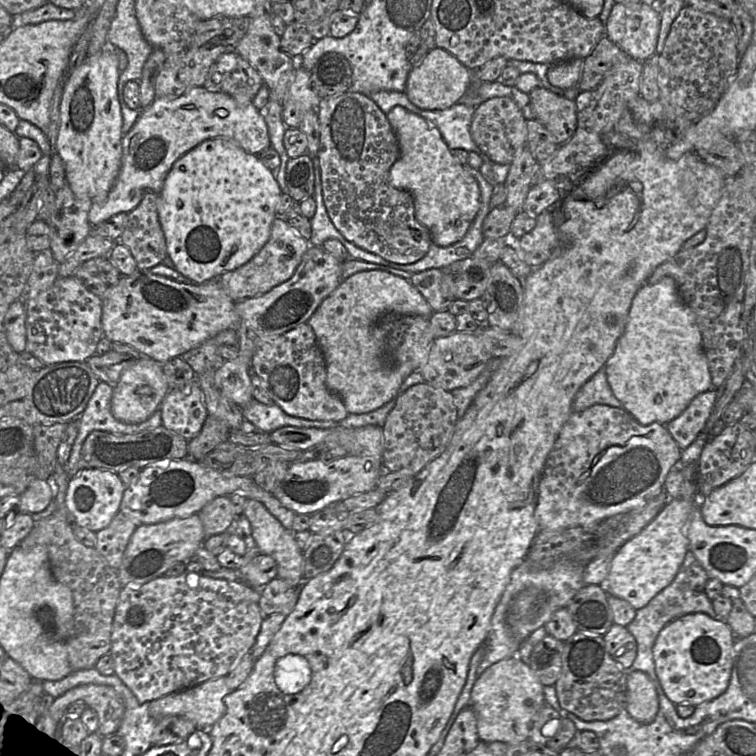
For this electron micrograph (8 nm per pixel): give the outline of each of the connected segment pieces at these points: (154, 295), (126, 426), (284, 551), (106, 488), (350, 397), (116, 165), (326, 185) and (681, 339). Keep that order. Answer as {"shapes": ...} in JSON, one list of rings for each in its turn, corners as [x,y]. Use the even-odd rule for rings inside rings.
{"shapes":[[[[139,270],[123,276],[114,286],[108,286],[102,300],[103,336],[112,342],[128,344],[141,355],[159,364],[179,357],[226,329],[236,329],[239,315],[217,279],[203,284],[183,284]]],[[[99,382],[93,392],[80,416],[79,431],[68,461],[69,469],[72,469],[80,460],[83,444],[93,431],[100,430],[116,435],[129,435],[162,425],[159,408],[146,421],[141,423],[130,424],[116,419],[111,411],[113,389],[111,384]]],[[[247,498],[244,515],[250,521],[252,536],[250,544],[256,547],[258,553],[273,557],[278,565],[277,576],[293,587],[297,587],[303,578],[303,551],[299,548],[294,532],[286,529],[258,500]]],[[[83,469],[69,480],[65,506],[72,521],[91,531],[98,532],[106,528],[120,511],[126,487],[116,472],[103,469]]],[[[369,270],[353,274],[320,304],[307,323],[314,331],[317,344],[326,363],[326,384],[337,394],[351,414],[365,414],[374,411],[399,395],[399,389],[406,377],[394,366],[384,363],[379,353],[376,325],[386,314],[419,315],[430,317],[433,310],[413,284],[386,271]]],[[[106,42],[99,53],[87,57],[75,69],[63,90],[56,153],[63,161],[66,181],[78,198],[104,199],[120,171],[123,118],[117,93],[120,71],[116,49]]],[[[351,91],[321,99],[317,111],[320,124],[318,159],[323,199],[333,225],[347,241],[390,262],[413,264],[421,260],[430,249],[431,235],[415,217],[411,194],[389,184],[389,172],[400,150],[387,115],[368,95]]],[[[663,277],[659,282],[655,284],[644,284],[638,290],[635,297],[633,298],[624,332],[618,339],[612,355],[605,364],[605,371],[607,374],[607,381],[609,386],[615,397],[622,403],[623,409],[629,412],[640,424],[646,426],[654,422],[667,425],[673,419],[678,417],[697,395],[714,389],[709,372],[707,357],[702,346],[702,336],[697,324],[696,315],[681,297],[674,278]]]]}

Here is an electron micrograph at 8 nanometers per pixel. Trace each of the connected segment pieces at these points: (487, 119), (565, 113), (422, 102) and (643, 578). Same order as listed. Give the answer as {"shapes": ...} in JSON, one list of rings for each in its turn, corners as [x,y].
{"shapes":[[[[493,97],[475,108],[470,134],[479,148],[494,162],[511,164],[516,153],[526,144],[527,119],[509,97]]],[[[543,86],[534,88],[528,94],[535,119],[551,132],[559,145],[567,142],[577,128],[575,101]]],[[[435,47],[424,57],[422,62],[412,67],[409,72],[405,94],[412,104],[423,110],[442,110],[456,104],[467,90],[470,73],[454,55]]],[[[669,498],[657,516],[614,554],[603,584],[607,595],[622,598],[639,610],[670,585],[689,550],[687,533],[694,510],[695,501]]]]}

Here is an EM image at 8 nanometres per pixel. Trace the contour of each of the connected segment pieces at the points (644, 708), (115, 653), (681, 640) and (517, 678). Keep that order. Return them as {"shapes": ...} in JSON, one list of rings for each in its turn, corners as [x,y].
{"shapes":[[[[639,670],[626,672],[626,679],[626,710],[638,722],[651,723],[659,708],[658,696],[652,680]]],[[[184,572],[177,577],[165,577],[162,575],[140,586],[124,586],[121,589],[115,609],[111,634],[109,654],[114,661],[114,675],[119,677],[140,703],[151,702],[165,695],[199,685],[211,679],[227,676],[241,657],[244,654],[251,652],[251,649],[256,642],[257,635],[260,632],[262,622],[265,618],[259,606],[259,600],[260,590],[254,589],[244,581],[215,579],[202,576],[195,572]]],[[[705,613],[687,614],[668,623],[652,650],[655,672],[666,697],[675,705],[697,706],[724,693],[731,678],[735,639],[725,620],[714,620]]],[[[517,656],[487,668],[477,677],[471,692],[470,706],[476,715],[479,739],[485,743],[499,741],[508,745],[529,739],[533,718],[546,703],[543,688],[529,665]]]]}

